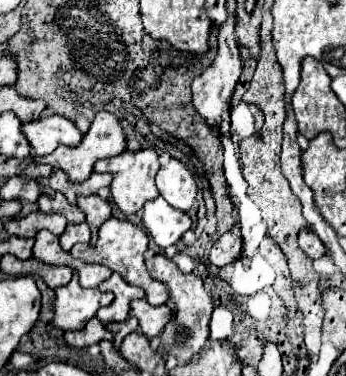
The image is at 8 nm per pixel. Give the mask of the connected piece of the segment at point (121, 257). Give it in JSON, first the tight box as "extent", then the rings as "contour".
{"extent":[69,218,169,306],"contour":[[[109,218],[107,224],[103,224],[99,228],[99,240],[95,246],[89,246],[89,244],[75,244],[69,252],[75,260],[81,260],[85,264],[103,264],[107,268],[111,268],[113,272],[121,274],[123,280],[127,280],[129,284],[135,284],[139,288],[145,290],[145,300],[151,304],[151,306],[161,306],[167,302],[169,298],[169,290],[163,282],[155,280],[149,276],[147,268],[145,268],[145,262],[143,262],[143,252],[147,250],[147,244],[149,244],[149,236],[147,232],[143,232],[139,226],[127,222],[127,220],[117,220],[117,218]]]}

